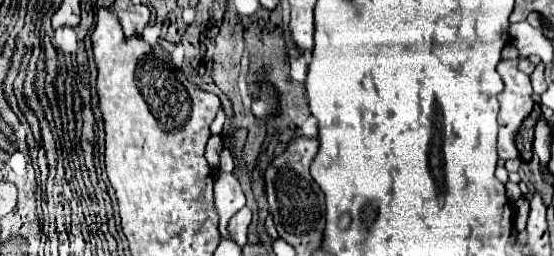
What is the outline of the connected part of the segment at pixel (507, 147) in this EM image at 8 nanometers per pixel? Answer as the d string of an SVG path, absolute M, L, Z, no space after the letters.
M518 59L500 61L498 73L504 81L504 91L498 95L500 111L498 111L498 157L500 159L516 159L516 135L522 127L524 119L532 113L534 101L532 101L532 85L530 77L518 71Z

